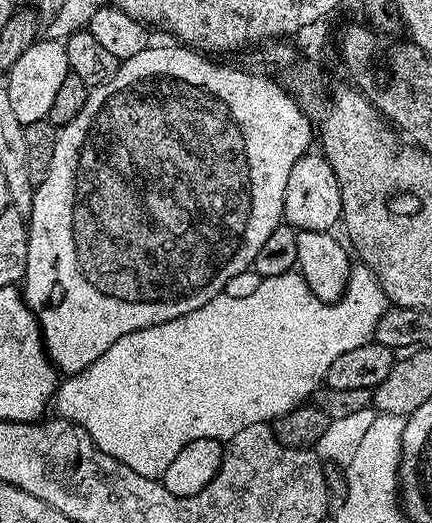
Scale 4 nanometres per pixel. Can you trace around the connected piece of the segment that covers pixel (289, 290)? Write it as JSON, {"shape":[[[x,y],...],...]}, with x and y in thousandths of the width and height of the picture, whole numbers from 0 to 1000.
{"shape":[[[833,505],[810,514],[808,547],[787,577],[741,577],[688,520],[606,532],[581,566],[546,570],[514,558],[451,597],[266,650],[229,688],[134,736],[127,784],[132,776],[139,797],[190,815],[225,859],[294,887],[303,902],[370,916],[387,887],[442,841],[528,841],[581,811],[623,811],[667,784],[685,784],[708,767],[706,730],[752,728],[752,669],[787,673],[856,652],[894,591],[896,572],[868,520]]]}

